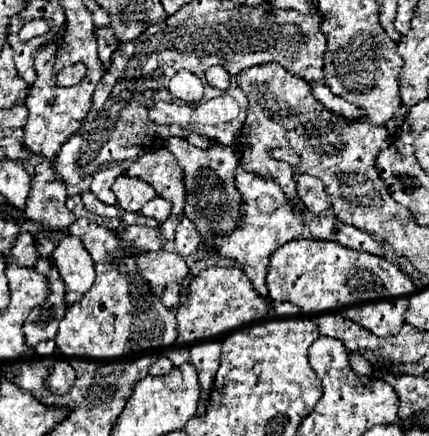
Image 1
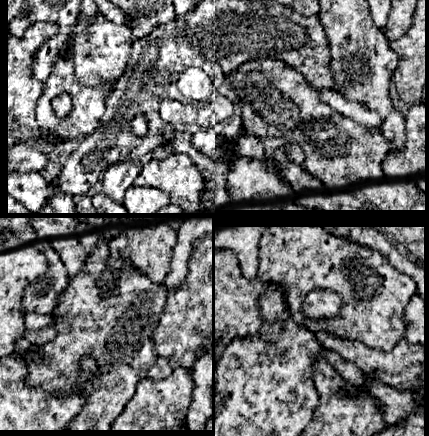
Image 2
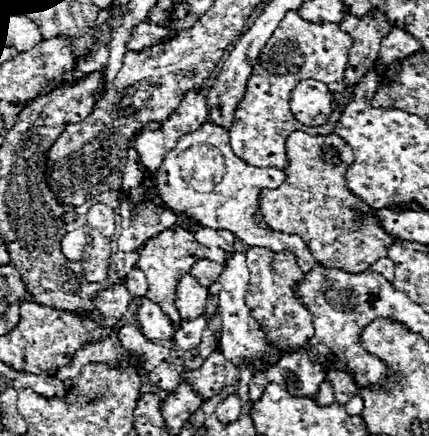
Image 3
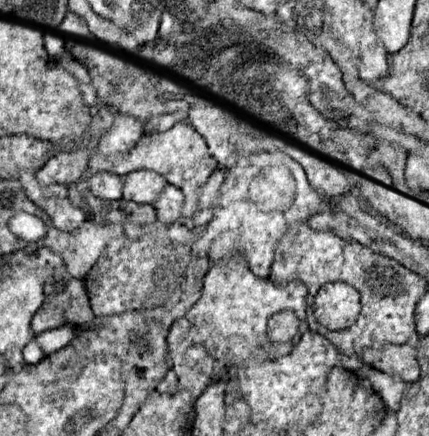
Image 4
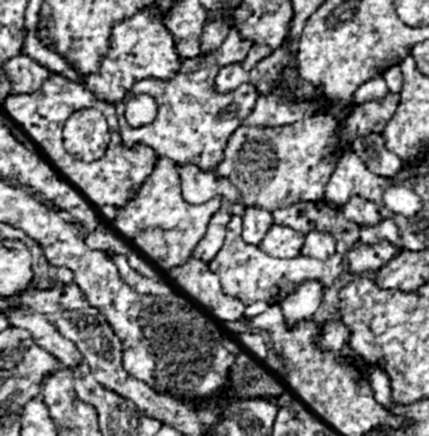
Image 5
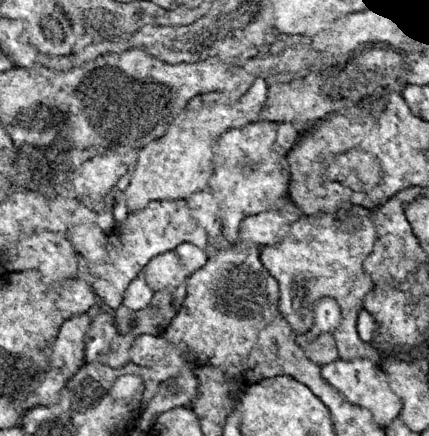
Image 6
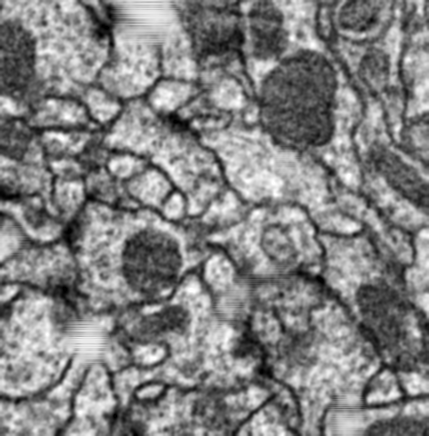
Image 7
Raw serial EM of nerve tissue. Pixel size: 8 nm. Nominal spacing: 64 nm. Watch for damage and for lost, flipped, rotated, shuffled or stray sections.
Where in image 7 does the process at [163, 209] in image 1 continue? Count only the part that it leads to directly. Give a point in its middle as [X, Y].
[174, 209]

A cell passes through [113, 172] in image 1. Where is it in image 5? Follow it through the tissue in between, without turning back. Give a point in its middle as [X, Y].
[301, 302]

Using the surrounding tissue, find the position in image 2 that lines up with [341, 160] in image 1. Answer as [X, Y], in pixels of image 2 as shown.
[338, 158]

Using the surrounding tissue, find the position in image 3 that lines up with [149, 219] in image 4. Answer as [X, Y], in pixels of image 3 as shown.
[224, 288]

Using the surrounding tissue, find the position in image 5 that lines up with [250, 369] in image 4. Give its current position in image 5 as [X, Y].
[172, 68]

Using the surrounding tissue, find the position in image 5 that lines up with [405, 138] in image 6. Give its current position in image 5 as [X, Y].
[33, 115]

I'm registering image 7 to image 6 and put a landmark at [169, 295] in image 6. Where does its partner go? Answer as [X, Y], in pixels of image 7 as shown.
[128, 194]

